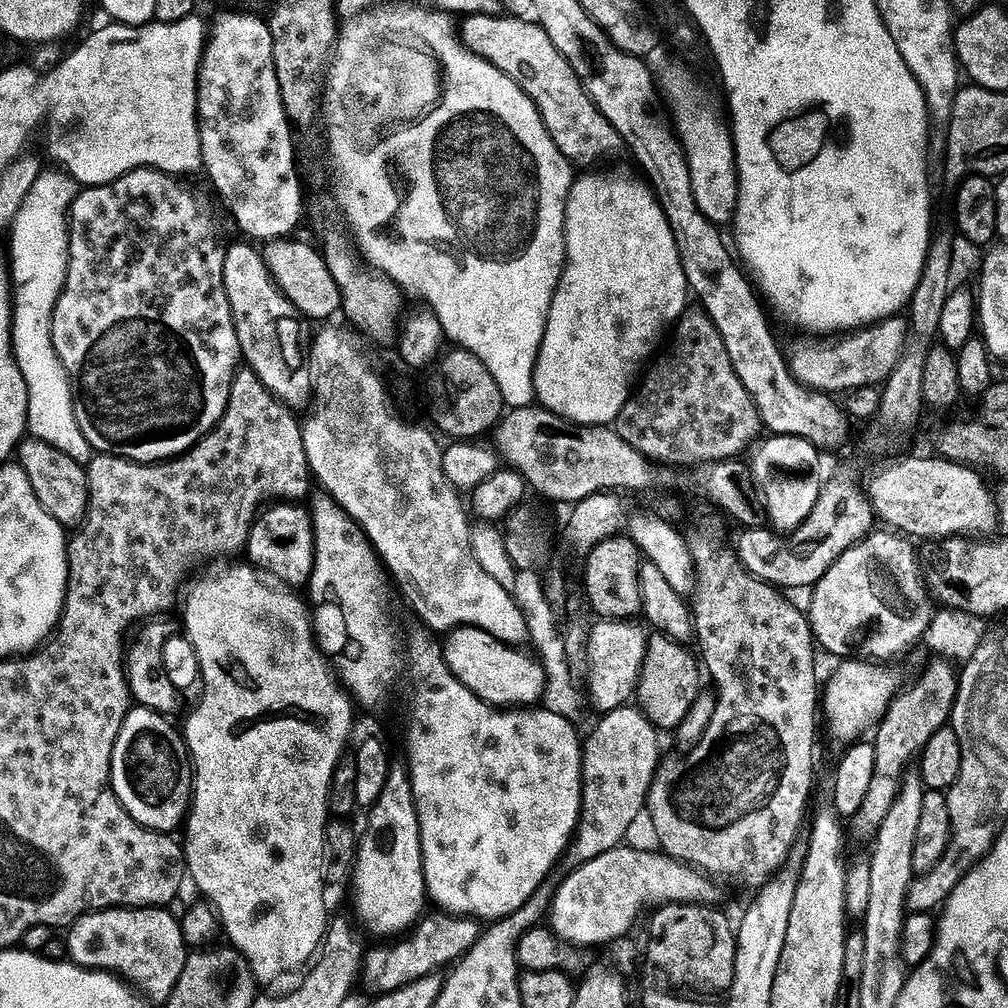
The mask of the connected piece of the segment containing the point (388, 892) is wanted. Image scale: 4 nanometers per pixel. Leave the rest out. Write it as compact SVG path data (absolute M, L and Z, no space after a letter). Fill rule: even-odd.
M407 763L391 765L385 789L367 816L368 829L359 837L356 864L350 873L355 919L362 928L364 923L365 933L368 931L376 936L400 938L411 932L426 912L420 819Z

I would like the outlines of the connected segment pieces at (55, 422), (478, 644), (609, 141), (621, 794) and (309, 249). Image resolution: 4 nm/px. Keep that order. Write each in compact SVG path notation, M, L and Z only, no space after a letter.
M50 170L41 171L10 225L10 279L14 289L12 350L28 391L28 432L35 439L50 442L50 446L62 450L62 454L70 454L74 462L87 466L94 453L76 421L72 381L52 345L54 310L68 277L70 213L78 197L78 185L67 172Z
M454 628L443 641L444 660L458 682L466 686L482 702L493 708L516 710L521 706L536 706L544 699L545 674L541 661L535 655L527 656L524 650L504 644L486 634L481 628Z
M469 15L462 24L462 41L465 48L469 48L486 62L492 63L506 73L510 79L519 84L520 89L531 96L536 109L542 114L542 122L550 134L550 138L562 150L562 154L569 160L569 163L579 169L588 170L588 168L599 162L600 156L610 156L616 153L620 148L623 149L624 143L621 136L606 121L604 115L593 104L589 98L584 84L577 76L577 69L568 63L568 59L560 53L554 46L550 34L540 27L539 23L532 22L527 24L524 20L502 20L499 15Z
M627 704L621 708L615 708L612 712L605 713L600 720L590 738L585 739L582 748L583 810L573 842L562 861L564 870L568 872L598 858L600 854L614 849L627 839L625 838L626 834L639 818L642 810L645 811L647 807L648 797L653 791L652 784L656 770L660 766L664 754L664 748L660 746L657 728L647 719L639 707Z
M285 238L269 241L262 250L265 263L281 293L289 299L299 315L303 316L304 314L312 320L324 320L320 322L329 321L326 319L332 317L335 313L338 314L342 309L341 292L332 277L332 273L328 270L323 253L317 247L315 249L312 245L296 239Z

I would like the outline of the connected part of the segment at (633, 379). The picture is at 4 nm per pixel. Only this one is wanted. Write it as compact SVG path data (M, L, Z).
M580 175L573 179L572 189L566 202L564 241L566 242L568 253L564 259L564 273L552 299L546 334L544 335L544 341L540 347L538 362L536 363L536 398L549 412L556 412L559 416L564 417L565 420L575 425L612 426L615 425L616 420L619 418L620 411L626 406L628 397L632 395L634 385L637 383L642 369L657 355L658 349L661 347L660 335L664 331L665 335L675 325L676 321L685 312L689 311L690 304L688 304L688 298L690 299L690 289L686 274L683 272L679 247L676 245L675 230L671 222L667 220L664 207L660 203L652 184L645 182L643 179L640 179L641 181L635 180L632 176Z

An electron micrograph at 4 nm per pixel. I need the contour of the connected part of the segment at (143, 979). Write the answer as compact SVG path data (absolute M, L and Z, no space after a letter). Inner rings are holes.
M149 906L146 908L105 908L103 910L97 910L94 912L85 912L77 915L76 919L72 921L68 932L68 952L70 960L74 964L79 964L83 968L99 969L101 972L115 973L117 976L123 978L129 985L135 986L153 1005L163 1005L172 996L174 986L178 986L178 978L182 978L182 970L184 969L185 962L190 958L190 948L184 939L184 929L181 921L176 920L168 912L163 912L163 907Z

